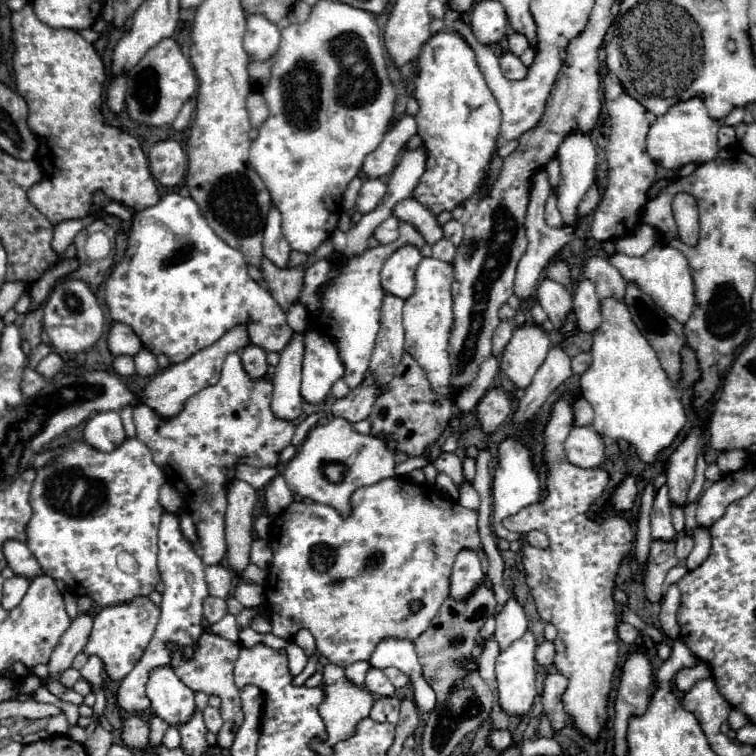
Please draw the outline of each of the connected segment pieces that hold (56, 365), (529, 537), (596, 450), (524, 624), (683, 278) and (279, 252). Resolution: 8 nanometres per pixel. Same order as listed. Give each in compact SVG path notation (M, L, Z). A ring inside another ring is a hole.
M48 354L38 366L36 366L36 370L46 378L46 380L50 380L50 378L54 378L58 372L60 372L60 368L64 366L66 362L64 362L64 358L60 356L60 354Z
M533 530L529 532L526 535L526 541L531 546L534 546L537 548L546 548L549 545L547 536L538 530Z
M574 426L564 446L566 458L580 468L598 468L604 462L604 442L590 426Z
M510 596L504 604L504 608L496 614L496 634L500 648L506 648L510 642L518 640L528 630L528 620L524 614L524 608L516 600L516 596Z
M656 244L650 252L646 252L640 258L630 258L624 254L614 254L608 258L608 262L612 266L618 268L618 272L622 274L622 278L626 282L638 282L638 288L648 294L654 304L658 308L662 308L666 314L670 314L672 318L676 318L678 322L686 322L694 310L694 284L692 284L692 274L690 274L690 266L686 256L672 248L672 246L662 246Z
M272 204L270 212L268 212L266 228L264 228L264 256L268 260L272 260L278 268L286 268L290 252L292 250L290 250L286 238L282 236L282 228L280 228L280 212Z

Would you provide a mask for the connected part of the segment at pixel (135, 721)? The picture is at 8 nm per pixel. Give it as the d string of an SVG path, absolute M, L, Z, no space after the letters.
M130 716L124 722L124 730L122 730L122 740L126 746L134 748L134 750L144 750L148 744L148 734L150 734L150 724L148 720L140 718L140 716Z

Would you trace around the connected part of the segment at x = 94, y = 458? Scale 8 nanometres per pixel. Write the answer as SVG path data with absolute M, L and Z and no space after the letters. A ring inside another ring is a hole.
M126 438L112 452L96 452L86 442L70 442L62 454L58 454L50 464L46 464L36 472L36 480L30 490L32 518L26 524L26 544L36 556L40 568L48 576L66 582L66 586L78 596L90 596L102 608L112 604L124 604L138 596L148 596L150 592L156 590L156 584L160 582L160 572L156 566L156 552L158 552L156 532L160 516L164 512L158 502L158 490L164 484L166 484L164 472L154 464L148 446L136 438ZM62 470L78 470L88 480L102 480L106 484L104 504L84 516L74 516L62 506L58 508L56 502L50 498L48 484ZM130 555L138 560L140 566L136 574L126 574L126 570L130 570Z

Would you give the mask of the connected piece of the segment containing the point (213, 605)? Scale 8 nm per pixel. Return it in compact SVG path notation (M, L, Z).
M208 596L205 599L203 605L203 616L206 618L207 622L216 622L220 620L222 616L228 614L228 608L226 608L226 602L222 598L214 598L214 596Z

